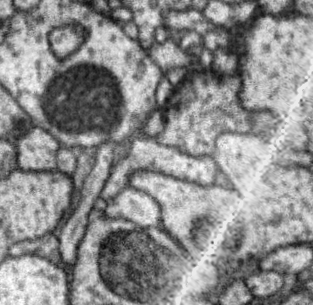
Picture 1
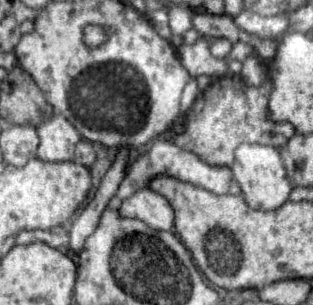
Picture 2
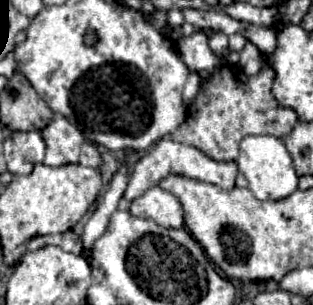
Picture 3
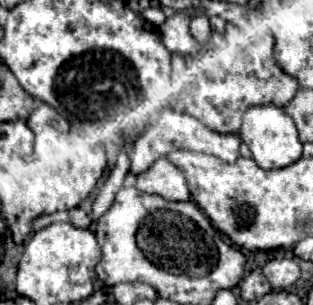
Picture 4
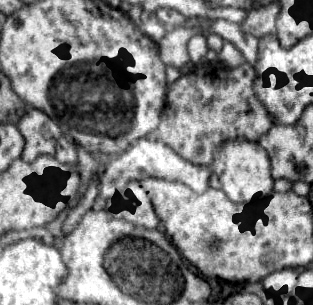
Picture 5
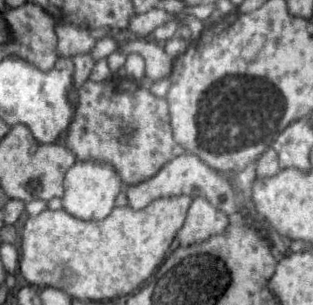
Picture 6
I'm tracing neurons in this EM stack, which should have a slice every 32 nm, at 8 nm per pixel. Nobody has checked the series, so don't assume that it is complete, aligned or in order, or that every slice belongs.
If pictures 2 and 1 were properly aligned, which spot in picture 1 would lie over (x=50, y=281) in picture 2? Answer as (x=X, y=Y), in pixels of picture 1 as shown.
(x=44, y=289)

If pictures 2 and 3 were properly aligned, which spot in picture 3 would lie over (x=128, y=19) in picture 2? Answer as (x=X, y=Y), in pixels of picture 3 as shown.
(x=124, y=20)

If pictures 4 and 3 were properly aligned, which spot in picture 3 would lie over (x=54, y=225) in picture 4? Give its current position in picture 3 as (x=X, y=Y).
(x=47, y=246)

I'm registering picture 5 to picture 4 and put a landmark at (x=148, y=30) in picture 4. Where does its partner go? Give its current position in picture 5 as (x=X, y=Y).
(x=145, y=45)

